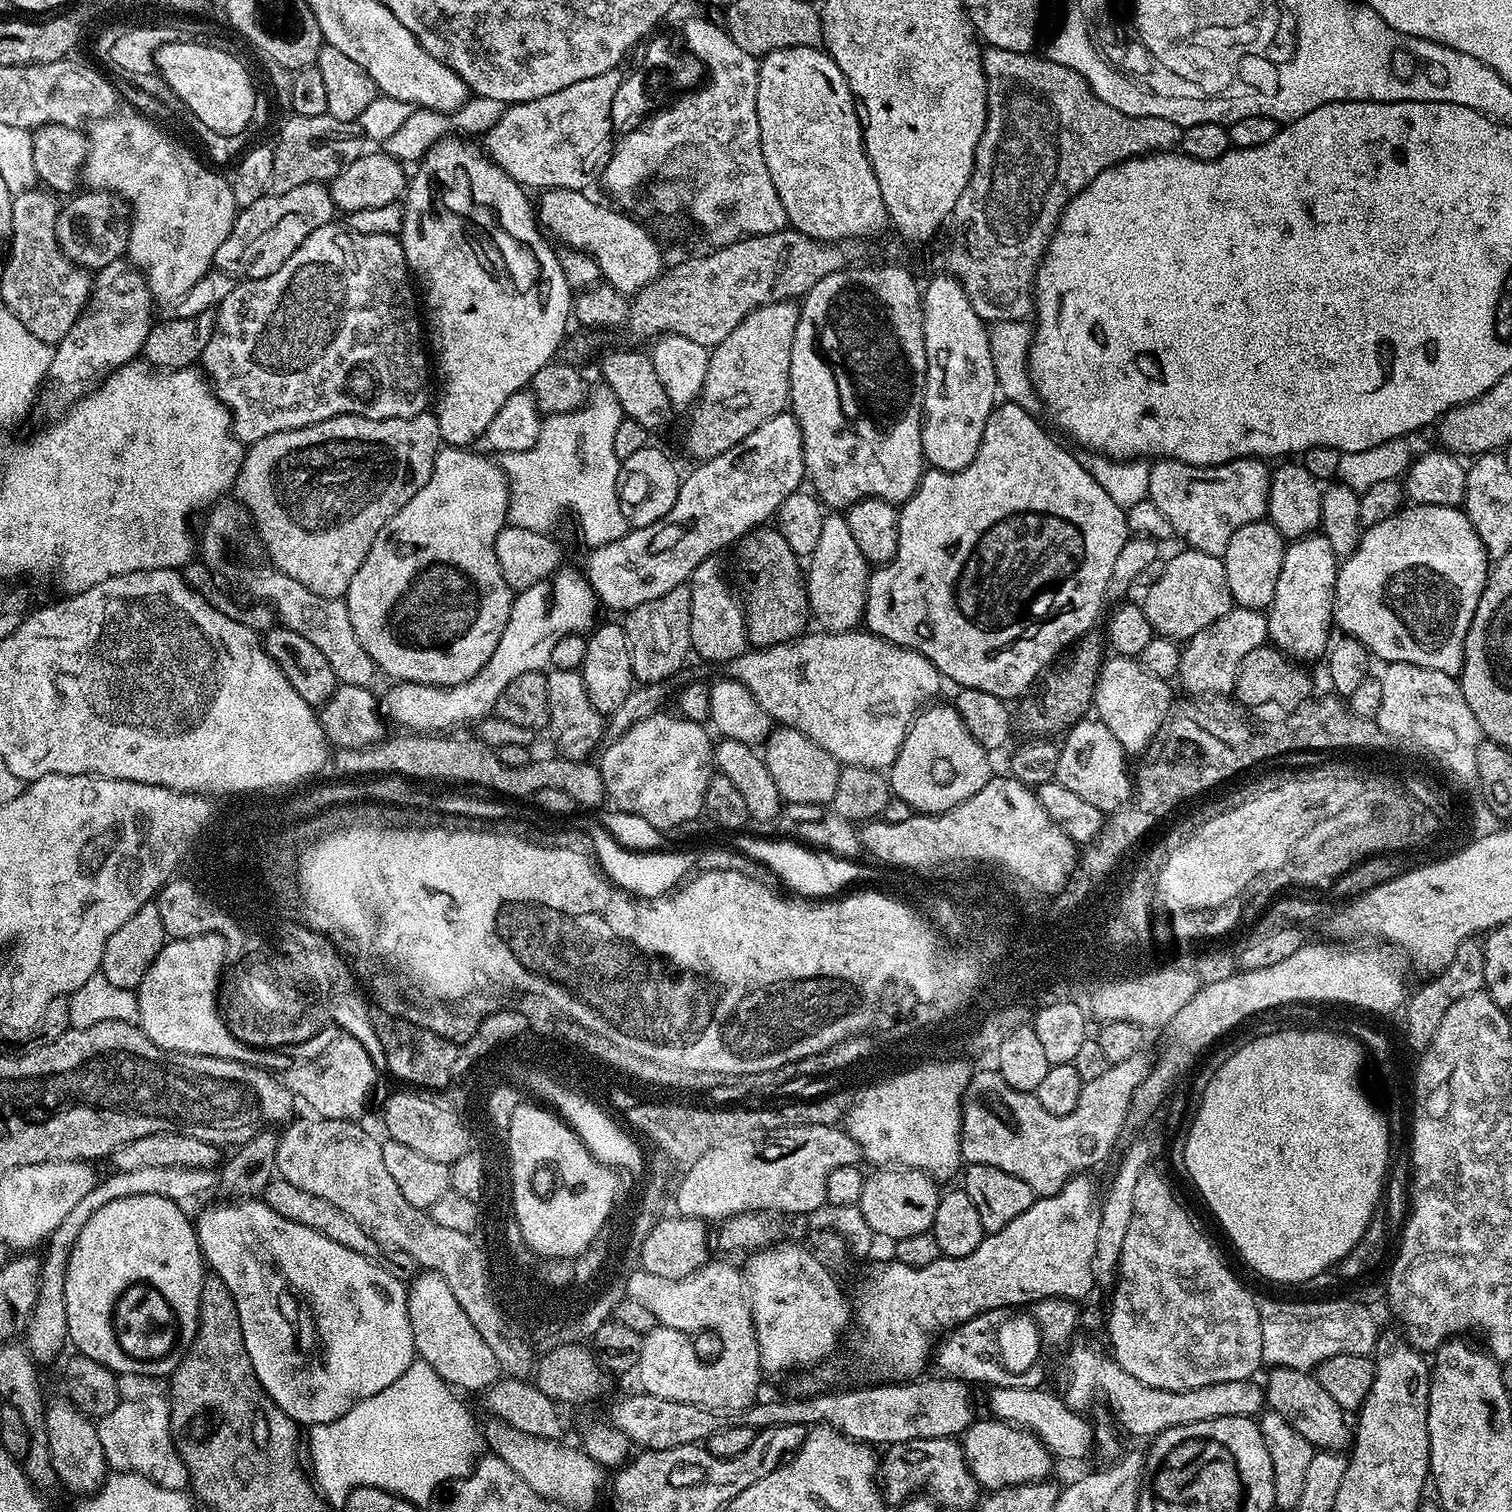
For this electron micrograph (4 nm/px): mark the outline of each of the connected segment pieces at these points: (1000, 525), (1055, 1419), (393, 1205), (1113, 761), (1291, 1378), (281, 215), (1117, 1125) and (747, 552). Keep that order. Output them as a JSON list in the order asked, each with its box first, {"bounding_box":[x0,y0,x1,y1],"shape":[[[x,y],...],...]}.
[{"bounding_box":[863,402,1130,702],"shape":[[[1007,402],[997,403],[992,409],[990,418],[986,422],[986,430],[982,434],[982,442],[978,446],[978,454],[974,458],[974,462],[970,462],[970,466],[966,466],[961,472],[938,472],[935,470],[925,471],[920,478],[920,485],[916,488],[916,493],[911,498],[905,500],[899,509],[900,525],[898,526],[898,550],[896,556],[886,565],[877,567],[875,571],[868,577],[868,593],[866,594],[866,606],[864,607],[863,627],[867,631],[873,632],[875,636],[881,636],[883,640],[889,640],[892,644],[897,644],[903,648],[913,648],[916,652],[922,653],[926,659],[932,663],[940,672],[941,677],[945,681],[953,680],[956,686],[960,688],[973,688],[974,690],[986,690],[986,694],[994,694],[999,700],[1012,702],[1015,696],[1020,696],[1036,679],[1040,676],[1040,671],[1063,650],[1069,646],[1075,645],[1076,641],[1089,635],[1093,631],[1092,628],[1096,624],[1096,619],[1105,611],[1106,597],[1108,595],[1108,583],[1110,582],[1110,574],[1114,570],[1114,561],[1118,559],[1118,554],[1122,550],[1122,546],[1130,538],[1128,531],[1128,523],[1124,517],[1125,509],[1119,508],[1106,494],[1106,490],[1102,490],[1102,486],[1098,486],[1098,482],[1094,482],[1094,478],[1090,478],[1090,474],[1086,474],[1086,470],[1082,470],[1082,466],[1076,460],[1075,455],[1070,451],[1067,452],[1042,425],[1036,421],[1037,417],[1031,412],[1027,412],[1022,406],[1010,404]]]},{"bounding_box":[988,1385,1094,1460],"shape":[[[1026,1385],[1009,1388],[993,1387],[988,1396],[988,1408],[993,1417],[1033,1432],[1052,1453],[1053,1457],[1064,1460],[1080,1460],[1083,1456],[1093,1455],[1094,1428],[1083,1420],[1081,1413],[1069,1408],[1059,1395],[1047,1392],[1047,1387],[1028,1388]]]},{"bounding_box":[276,1119,534,1380],"shape":[[[293,1119],[279,1133],[276,1141],[279,1179],[290,1182],[290,1186],[298,1186],[298,1190],[326,1198],[326,1202],[350,1214],[350,1218],[380,1244],[410,1254],[421,1269],[437,1272],[446,1286],[454,1290],[458,1306],[462,1306],[466,1318],[470,1318],[470,1326],[478,1330],[482,1342],[486,1342],[494,1358],[498,1358],[501,1373],[514,1380],[528,1380],[534,1372],[534,1348],[528,1342],[510,1344],[514,1342],[510,1342],[512,1336],[508,1328],[496,1320],[496,1308],[492,1308],[492,1296],[488,1296],[488,1282],[484,1280],[485,1263],[480,1259],[484,1248],[473,1241],[469,1233],[438,1226],[425,1209],[410,1206],[382,1163],[381,1141],[375,1140],[366,1129],[359,1128],[355,1119],[311,1119]]]},{"bounding_box":[1055,718,1134,814],"shape":[[[1099,718],[1088,719],[1077,719],[1067,729],[1064,744],[1059,745],[1055,781],[1074,791],[1083,801],[1090,802],[1091,806],[1096,806],[1103,814],[1111,814],[1131,799],[1134,776],[1130,768],[1128,772],[1129,757],[1118,738],[1110,734]]]},{"bounding_box":[1262,1368,1354,1450],"shape":[[[1272,1368],[1269,1373],[1268,1381],[1263,1381],[1262,1387],[1271,1411],[1282,1414],[1282,1418],[1286,1418],[1286,1422],[1290,1422],[1290,1426],[1294,1426],[1294,1430],[1298,1430],[1298,1434],[1302,1434],[1302,1438],[1306,1438],[1313,1449],[1344,1450],[1349,1447],[1354,1432],[1350,1420],[1344,1417],[1347,1416],[1345,1409],[1340,1408],[1338,1402],[1326,1394],[1326,1390],[1322,1390],[1311,1371]]]},{"bounding_box":[214,183,338,281],"shape":[[[319,183],[294,186],[294,190],[286,190],[286,194],[269,194],[239,209],[230,234],[226,234],[226,242],[222,242],[218,254],[214,254],[215,271],[237,281],[257,280],[274,274],[274,270],[278,270],[310,234],[314,234],[314,230],[333,223],[338,209],[330,206],[332,198],[322,198],[320,191],[323,188]]]},{"bounding_box":[960,1050,1153,1197],"shape":[[[1141,1050],[1130,1054],[1123,1062],[1109,1064],[1102,1073],[1102,1078],[1094,1078],[1094,1082],[1084,1082],[1082,1094],[1078,1098],[1078,1106],[1070,1110],[1070,1114],[1050,1114],[1050,1110],[1042,1107],[1042,1102],[1031,1092],[1014,1090],[1006,1078],[1002,1078],[995,1070],[976,1070],[972,1080],[966,1086],[962,1103],[962,1126],[960,1127],[960,1154],[968,1164],[985,1164],[998,1166],[998,1170],[1006,1170],[1006,1174],[1014,1174],[1014,1178],[1022,1178],[1026,1186],[1035,1192],[1037,1197],[1053,1196],[1066,1186],[1074,1177],[1087,1173],[1087,1168],[1100,1164],[1111,1154],[1120,1134],[1126,1130],[1128,1111],[1132,1105],[1132,1095],[1142,1086],[1152,1069],[1153,1057]]]},{"bounding_box":[735,526,810,648],"shape":[[[761,526],[742,537],[735,545],[735,552],[740,563],[739,591],[742,593],[749,645],[768,648],[772,644],[787,644],[805,635],[808,620],[810,624],[806,576],[794,550],[786,546],[786,538],[782,538],[775,527]]]}]

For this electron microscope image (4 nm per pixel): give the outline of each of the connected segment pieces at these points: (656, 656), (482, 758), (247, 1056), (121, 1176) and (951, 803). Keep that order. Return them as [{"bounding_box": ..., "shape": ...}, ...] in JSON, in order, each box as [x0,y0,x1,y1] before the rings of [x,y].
[{"bounding_box":[623,584,692,684],"shape":[[[687,584],[674,586],[670,594],[642,602],[623,617],[624,633],[630,650],[632,675],[640,684],[671,681],[672,675],[687,662],[692,652],[690,642],[690,590]]]},{"bounding_box":[333,732,607,808],"shape":[[[406,732],[394,738],[387,737],[364,748],[339,749],[333,757],[338,771],[348,778],[373,775],[399,775],[405,779],[452,780],[482,786],[504,796],[533,797],[543,788],[559,789],[574,800],[577,807],[592,808],[605,803],[607,791],[597,765],[561,756],[534,758],[526,766],[510,767],[497,758],[495,749],[477,737],[454,738],[446,734]]]},{"bounding_box":[136,933,293,1074],"shape":[[[206,933],[185,940],[169,939],[154,958],[146,978],[142,978],[136,992],[140,1019],[138,1027],[160,1048],[168,1052],[189,1052],[233,1060],[249,1064],[251,1068],[263,1068],[265,1072],[283,1074],[290,1070],[293,1057],[284,1050],[252,1048],[230,1034],[220,1019],[218,985],[225,967],[224,937],[218,933]]]},{"bounding_box":[26,1166,218,1366],"shape":[[[145,1166],[143,1170],[113,1171],[111,1175],[105,1180],[104,1177],[97,1179],[94,1190],[89,1190],[84,1197],[78,1198],[76,1205],[62,1218],[58,1230],[54,1230],[46,1241],[40,1265],[40,1296],[36,1300],[36,1309],[33,1310],[32,1319],[28,1321],[26,1329],[26,1347],[37,1365],[45,1366],[44,1364],[50,1363],[63,1350],[64,1344],[66,1348],[68,1327],[64,1301],[64,1271],[68,1268],[74,1242],[78,1242],[78,1234],[82,1234],[82,1226],[90,1222],[90,1214],[94,1214],[94,1210],[102,1210],[106,1202],[114,1202],[114,1198],[130,1198],[134,1194],[158,1194],[158,1198],[185,1202],[184,1200],[192,1200],[211,1188],[213,1191],[218,1184],[217,1173],[211,1168]]]},{"bounding_box":[890,703,994,814],"shape":[[[933,703],[917,712],[898,750],[898,758],[890,769],[890,787],[893,797],[908,803],[916,814],[935,814],[950,810],[966,802],[966,798],[978,794],[978,790],[982,790],[982,786],[986,786],[986,782],[994,776],[992,764],[988,761],[989,749],[979,744],[974,734],[970,734],[970,730],[966,730],[964,719],[956,713],[951,703],[940,703]]]}]

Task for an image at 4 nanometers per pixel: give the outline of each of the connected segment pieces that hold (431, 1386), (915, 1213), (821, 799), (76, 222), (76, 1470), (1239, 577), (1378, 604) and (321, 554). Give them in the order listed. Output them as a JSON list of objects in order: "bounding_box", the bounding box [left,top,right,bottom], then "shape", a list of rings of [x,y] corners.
[{"bounding_box":[306,1358,485,1510],"shape":[[[417,1358],[402,1378],[390,1382],[386,1390],[378,1390],[378,1394],[359,1400],[334,1422],[311,1425],[306,1432],[306,1464],[320,1495],[333,1509],[340,1510],[354,1489],[381,1488],[410,1504],[424,1506],[437,1490],[468,1475],[480,1459],[485,1443],[478,1424],[472,1421],[471,1414],[455,1395],[459,1396],[451,1384],[447,1384],[425,1360]]]},{"bounding_box":[859,1166,942,1242],"shape":[[[888,1166],[867,1177],[862,1186],[862,1198],[859,1206],[862,1218],[870,1222],[870,1230],[877,1236],[885,1236],[889,1242],[910,1238],[910,1234],[922,1234],[929,1231],[934,1222],[934,1210],[942,1195],[937,1181],[924,1172],[901,1170]]]},{"bounding_box":[762,727,841,805],"shape":[[[773,727],[762,745],[762,755],[770,778],[774,778],[774,786],[778,786],[781,801],[831,805],[841,765],[809,736],[793,728]]]},{"bounding_box":[56,190,132,270],"shape":[[[84,190],[73,195],[68,205],[61,207],[56,215],[56,241],[60,244],[60,249],[80,268],[89,270],[99,270],[110,266],[110,262],[121,259],[128,251],[128,239],[132,229],[130,219],[130,209],[128,203],[115,192],[103,190]]]},{"bounding_box":[46,1398,110,1498],"shape":[[[67,1398],[49,1399],[46,1404],[46,1438],[50,1442],[50,1458],[57,1481],[65,1484],[70,1491],[77,1492],[80,1498],[97,1492],[110,1469],[102,1454],[102,1442],[98,1442],[96,1424]]]},{"bounding_box":[1222,518,1285,610],"shape":[[[1267,518],[1250,522],[1242,526],[1242,530],[1234,530],[1222,559],[1226,570],[1226,582],[1230,586],[1232,603],[1235,607],[1257,610],[1272,607],[1272,599],[1278,586],[1278,574],[1282,574],[1285,551],[1285,536]]]},{"bounding_box":[1332,504,1490,676],"shape":[[[1417,504],[1415,506],[1404,506],[1401,507],[1400,511],[1396,513],[1395,516],[1386,518],[1386,522],[1378,522],[1372,528],[1364,528],[1362,535],[1360,537],[1360,544],[1354,551],[1348,556],[1343,557],[1342,563],[1339,565],[1336,574],[1336,601],[1332,607],[1332,619],[1334,621],[1335,627],[1339,629],[1341,633],[1353,636],[1358,642],[1362,642],[1362,646],[1368,648],[1369,653],[1377,661],[1384,660],[1388,664],[1413,664],[1414,666],[1426,666],[1430,670],[1442,670],[1448,676],[1456,676],[1460,671],[1460,667],[1464,664],[1464,639],[1468,633],[1468,627],[1470,622],[1474,618],[1474,610],[1478,610],[1478,602],[1482,598],[1482,590],[1484,585],[1488,581],[1488,573],[1490,571],[1490,557],[1488,551],[1482,546],[1482,542],[1478,538],[1478,534],[1474,530],[1474,526],[1470,521],[1468,521],[1468,516],[1459,507],[1447,508],[1446,506],[1426,506],[1425,504]]]},{"bounding_box":[234,411,442,600],"shape":[[[431,411],[418,414],[414,418],[386,418],[385,420],[371,420],[365,416],[335,416],[329,420],[323,420],[317,424],[311,424],[298,430],[286,430],[278,434],[270,434],[258,442],[254,442],[245,451],[244,460],[240,463],[240,473],[236,475],[234,485],[235,499],[244,506],[244,511],[250,517],[256,535],[259,536],[269,560],[279,572],[294,578],[294,582],[302,582],[306,590],[326,598],[339,600],[347,597],[350,582],[354,582],[354,574],[358,574],[358,566],[366,562],[366,554],[370,554],[370,546],[374,546],[374,538],[378,538],[378,530],[430,482],[430,474],[434,470],[434,458],[440,453],[442,441],[440,427],[435,415]]]}]

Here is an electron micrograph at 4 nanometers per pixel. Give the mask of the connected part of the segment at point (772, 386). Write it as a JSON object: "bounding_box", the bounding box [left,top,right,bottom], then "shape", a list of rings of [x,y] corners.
{"bounding_box":[684,300,799,462],"shape":[[[787,300],[762,305],[742,318],[738,326],[735,326],[719,345],[711,349],[704,385],[700,397],[690,409],[692,417],[689,418],[688,429],[684,432],[684,448],[693,456],[693,461],[703,462],[738,446],[738,442],[754,434],[754,430],[758,430],[762,422],[770,422],[770,418],[789,407],[790,354],[799,317],[799,307]]]}

